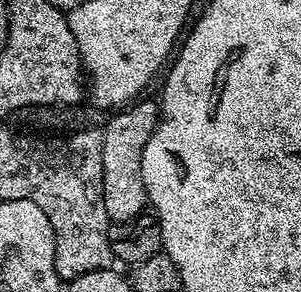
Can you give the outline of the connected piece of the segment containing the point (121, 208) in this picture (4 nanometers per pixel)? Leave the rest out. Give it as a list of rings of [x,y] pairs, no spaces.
[[[141,98],[123,109],[105,127],[102,127],[102,201],[106,205],[106,213],[112,223],[125,223],[145,214],[149,206],[146,181],[142,181],[142,153],[146,149],[146,141],[160,124],[161,108],[150,100]]]

